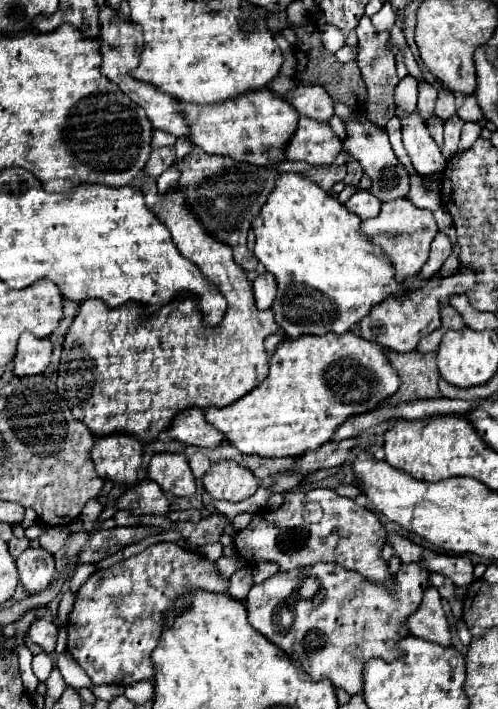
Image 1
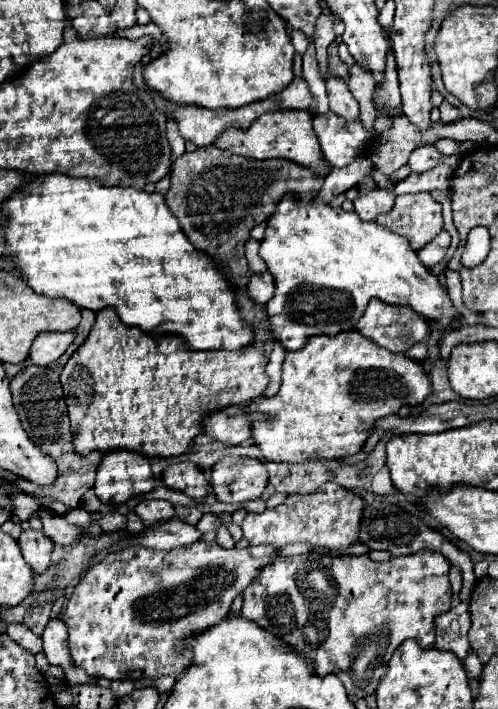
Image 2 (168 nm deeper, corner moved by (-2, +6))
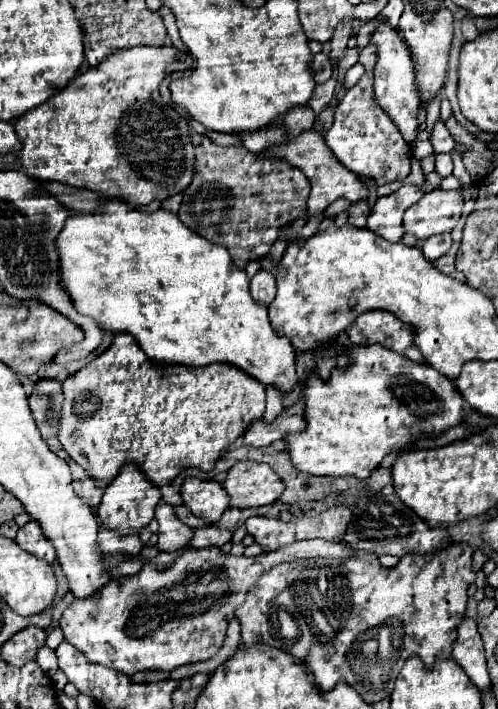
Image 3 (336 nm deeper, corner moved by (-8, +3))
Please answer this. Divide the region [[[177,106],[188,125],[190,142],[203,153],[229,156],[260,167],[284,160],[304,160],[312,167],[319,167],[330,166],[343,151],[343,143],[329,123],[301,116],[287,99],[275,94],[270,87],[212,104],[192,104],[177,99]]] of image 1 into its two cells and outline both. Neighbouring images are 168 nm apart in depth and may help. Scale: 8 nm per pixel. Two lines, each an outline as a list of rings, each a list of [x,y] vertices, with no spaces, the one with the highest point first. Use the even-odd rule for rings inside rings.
[[[270,87],[243,92],[236,96],[212,104],[192,104],[177,99],[177,106],[182,118],[188,125],[189,140],[203,153],[229,156],[238,162],[246,162],[254,166],[266,167],[285,160],[283,147],[286,146],[291,135],[296,131],[299,112],[290,105],[287,99],[275,94]]]
[[[301,116],[296,131],[283,147],[285,160],[299,160],[312,167],[330,166],[343,151],[343,143],[329,123],[320,123],[308,116]]]

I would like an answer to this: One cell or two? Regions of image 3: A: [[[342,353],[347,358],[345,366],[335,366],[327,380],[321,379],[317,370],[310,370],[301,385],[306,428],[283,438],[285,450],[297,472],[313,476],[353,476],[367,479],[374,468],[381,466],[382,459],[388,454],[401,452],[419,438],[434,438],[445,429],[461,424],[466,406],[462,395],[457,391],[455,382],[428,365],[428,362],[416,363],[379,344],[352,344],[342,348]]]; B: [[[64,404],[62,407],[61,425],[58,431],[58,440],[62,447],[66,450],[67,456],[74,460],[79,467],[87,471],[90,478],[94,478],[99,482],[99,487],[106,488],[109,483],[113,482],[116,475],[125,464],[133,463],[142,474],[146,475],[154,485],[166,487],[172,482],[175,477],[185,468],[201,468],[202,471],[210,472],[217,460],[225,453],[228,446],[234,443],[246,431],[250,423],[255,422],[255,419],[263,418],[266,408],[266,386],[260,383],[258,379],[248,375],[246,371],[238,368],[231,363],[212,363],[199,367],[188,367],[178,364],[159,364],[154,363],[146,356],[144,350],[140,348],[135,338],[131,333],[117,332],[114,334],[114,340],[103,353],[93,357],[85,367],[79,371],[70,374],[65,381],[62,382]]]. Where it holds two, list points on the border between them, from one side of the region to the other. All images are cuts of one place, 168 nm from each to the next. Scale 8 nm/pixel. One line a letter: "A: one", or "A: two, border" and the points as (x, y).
A: one
B: one

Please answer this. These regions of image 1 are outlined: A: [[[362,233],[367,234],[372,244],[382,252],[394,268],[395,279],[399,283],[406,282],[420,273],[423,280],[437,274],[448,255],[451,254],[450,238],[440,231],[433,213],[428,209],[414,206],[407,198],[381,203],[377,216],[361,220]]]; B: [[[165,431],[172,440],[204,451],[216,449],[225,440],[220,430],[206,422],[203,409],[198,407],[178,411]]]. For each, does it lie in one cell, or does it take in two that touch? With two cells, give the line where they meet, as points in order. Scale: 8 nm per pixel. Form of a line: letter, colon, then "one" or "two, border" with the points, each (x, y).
A: two, border (438, 231), (430, 242), (428, 257), (419, 272)
B: one

